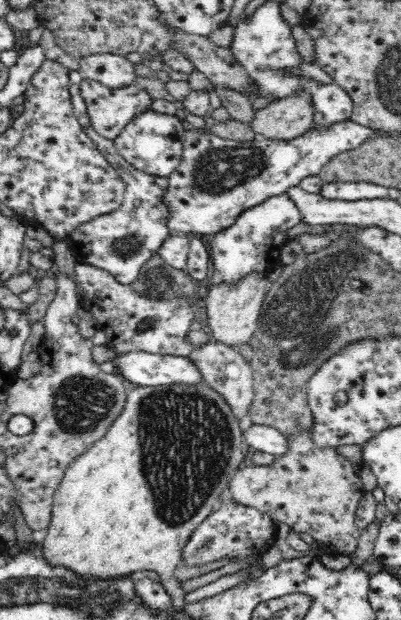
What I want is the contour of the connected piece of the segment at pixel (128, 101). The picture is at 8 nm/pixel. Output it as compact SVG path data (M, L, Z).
M83 78L80 82L80 95L86 103L86 112L92 127L100 136L110 140L114 140L137 114L152 110L150 105L153 98L137 84L126 88L108 88L101 82Z

